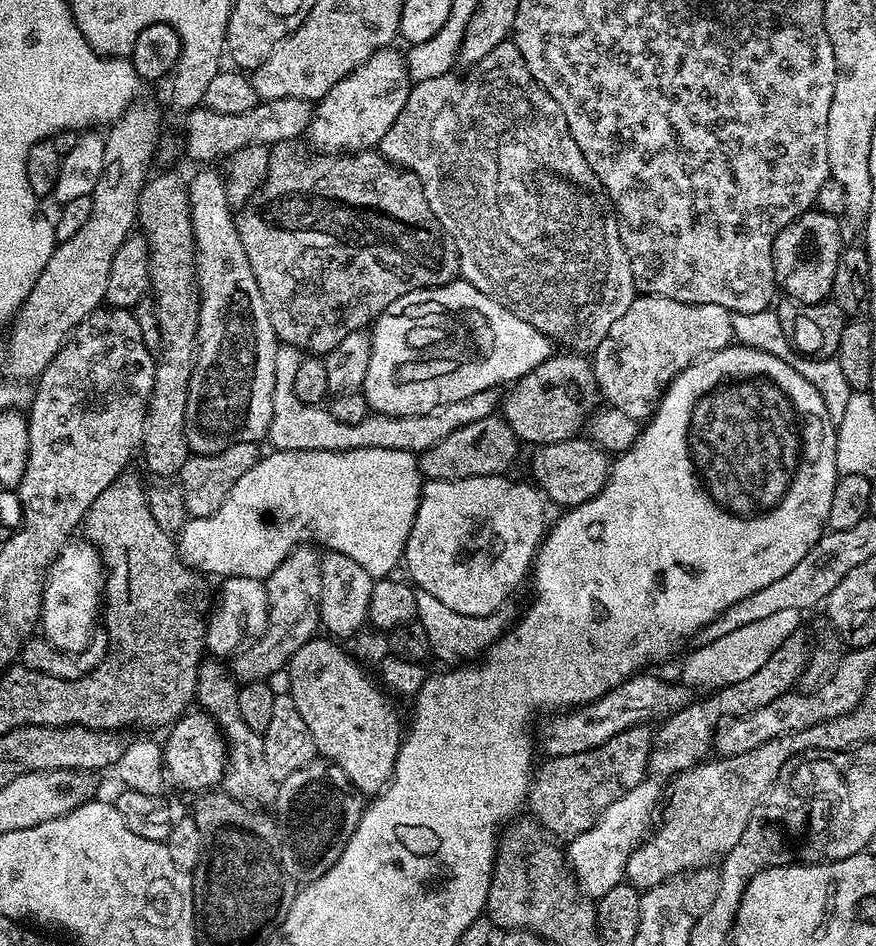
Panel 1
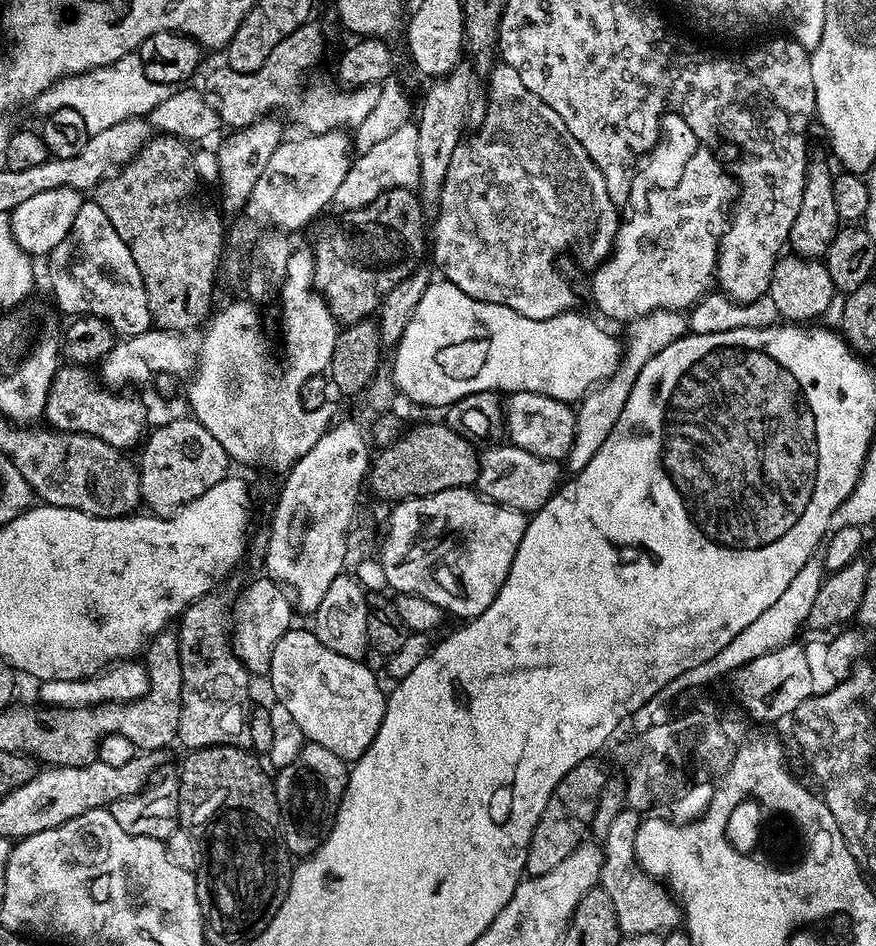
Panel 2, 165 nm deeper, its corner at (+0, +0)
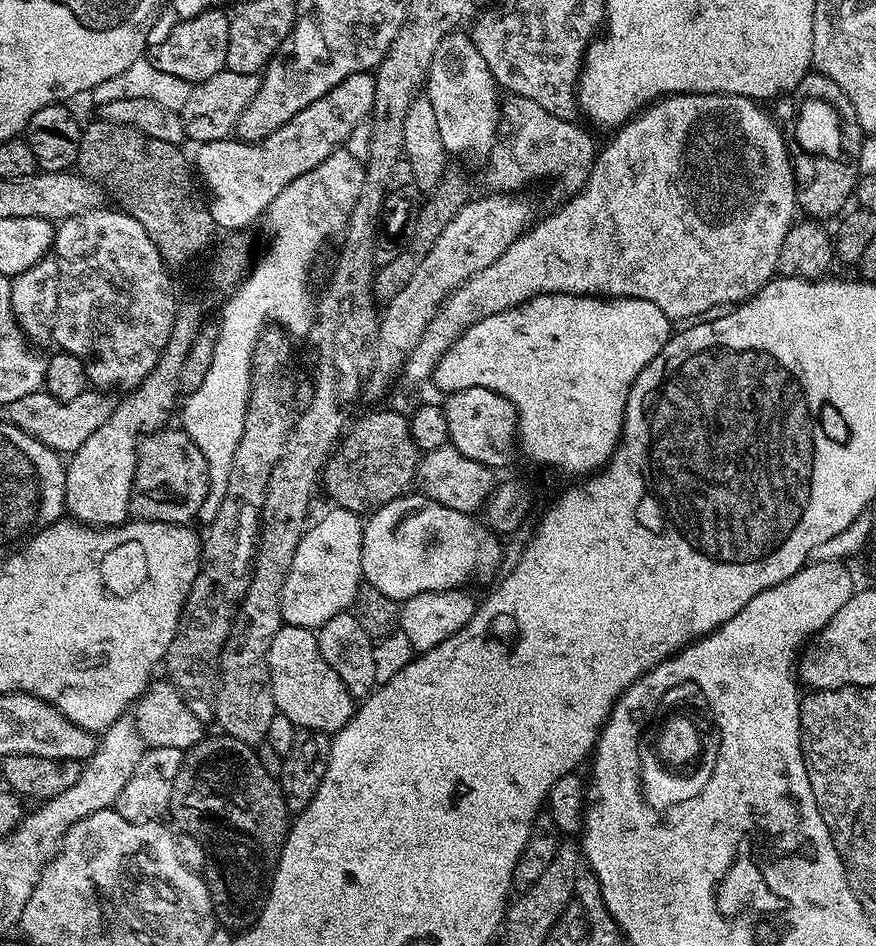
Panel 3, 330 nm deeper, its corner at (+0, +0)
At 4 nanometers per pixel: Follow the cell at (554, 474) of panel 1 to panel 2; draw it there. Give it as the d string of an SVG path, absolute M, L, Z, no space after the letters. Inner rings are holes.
M500 442L495 446L488 448L479 453L480 469L474 485L475 491L485 496L488 500L494 501L495 504L501 504L507 508L513 508L525 514L537 512L548 499L555 494L562 483L562 475L560 476L561 465L554 460L543 460L541 456L530 454L526 450L522 450L517 444L511 442Z

